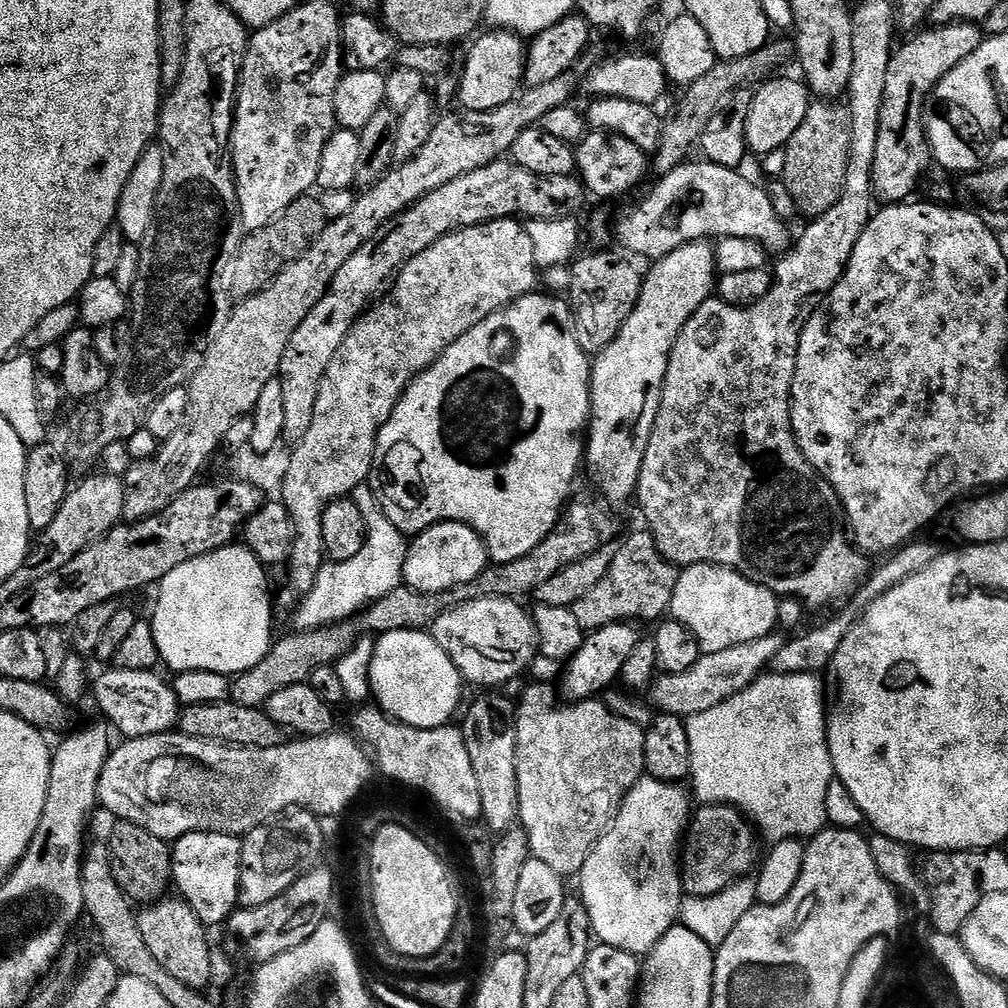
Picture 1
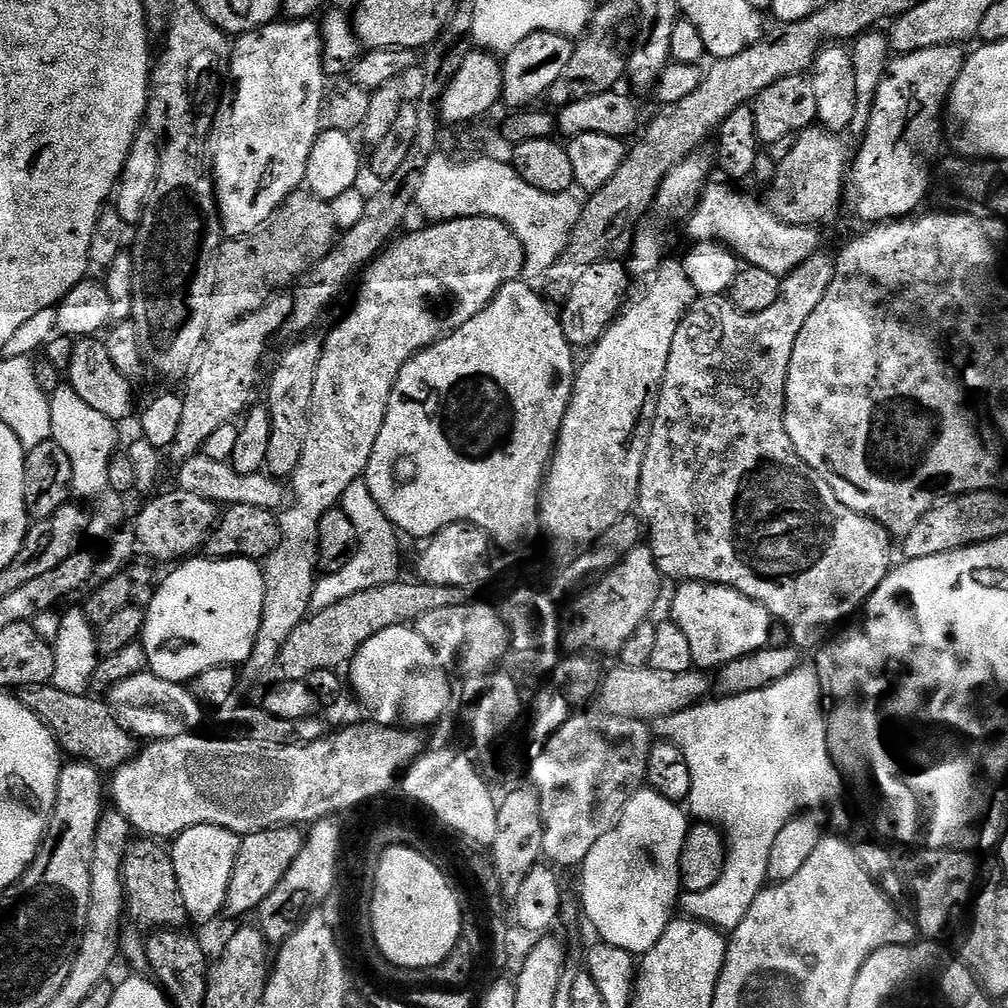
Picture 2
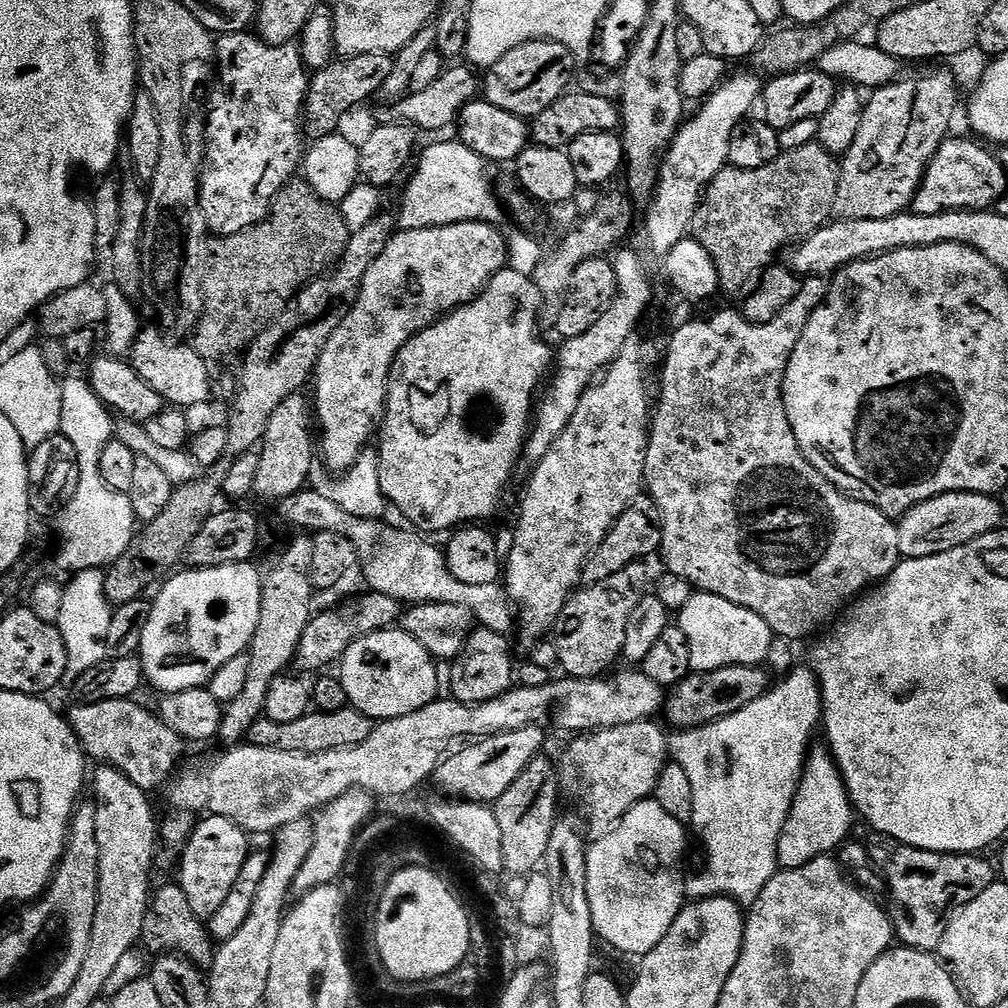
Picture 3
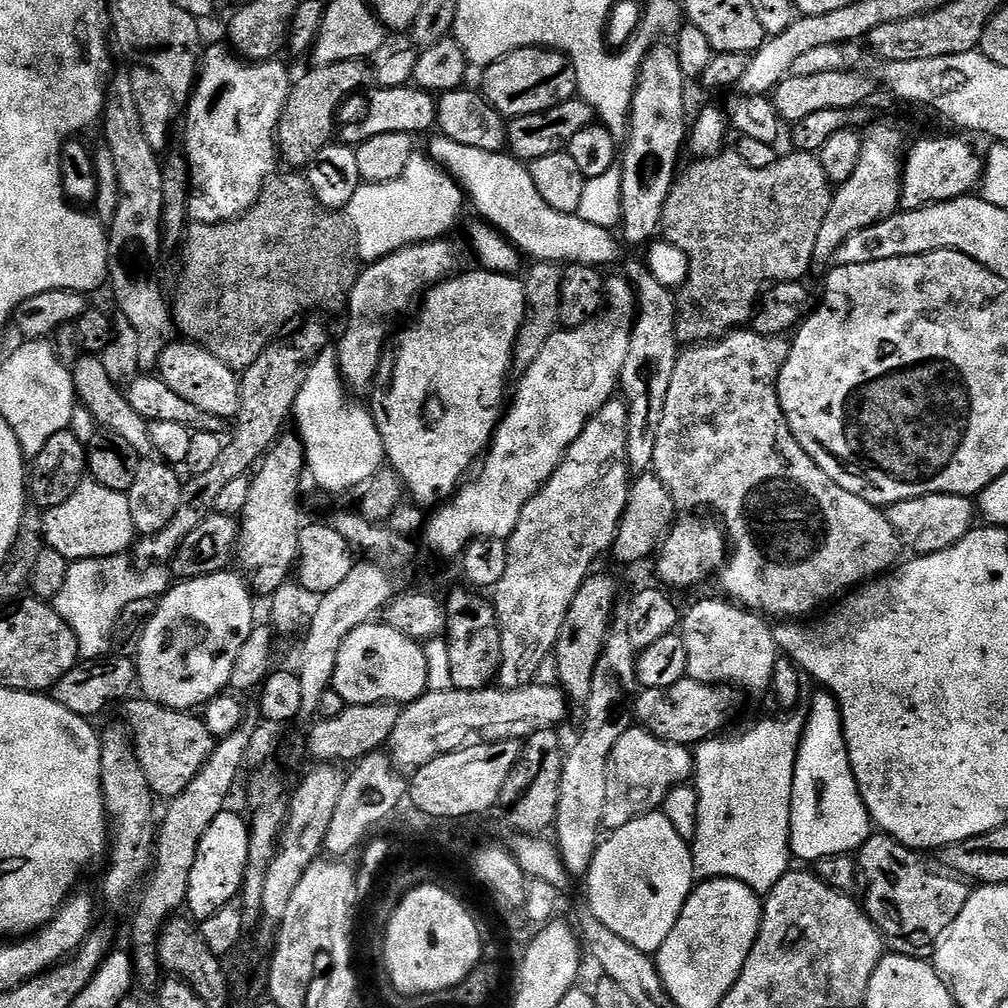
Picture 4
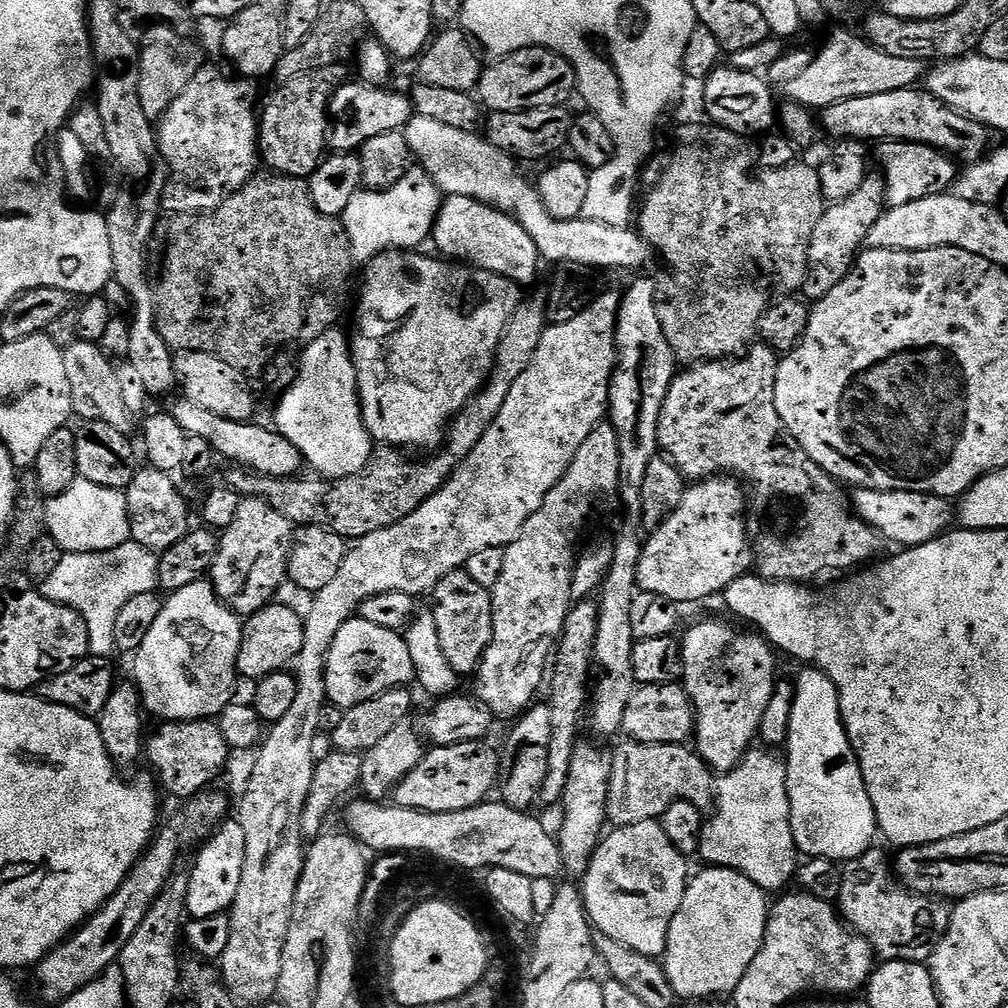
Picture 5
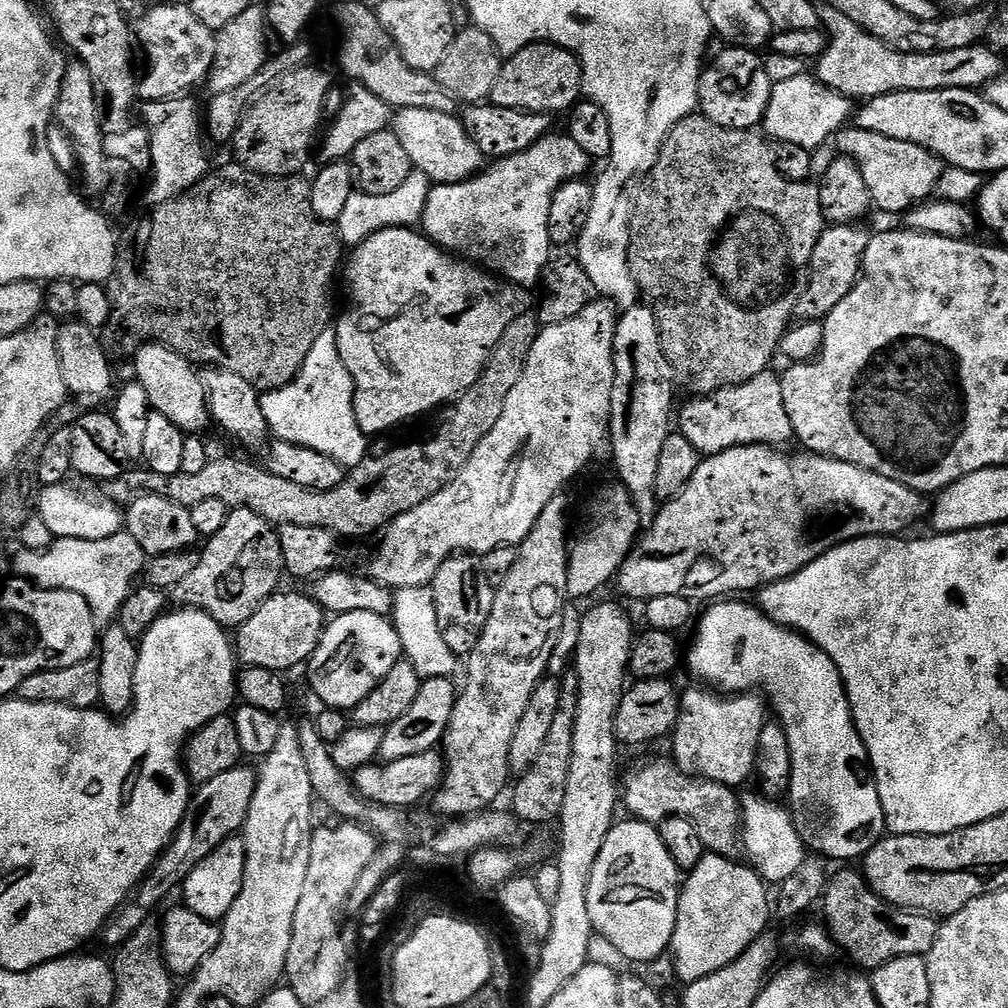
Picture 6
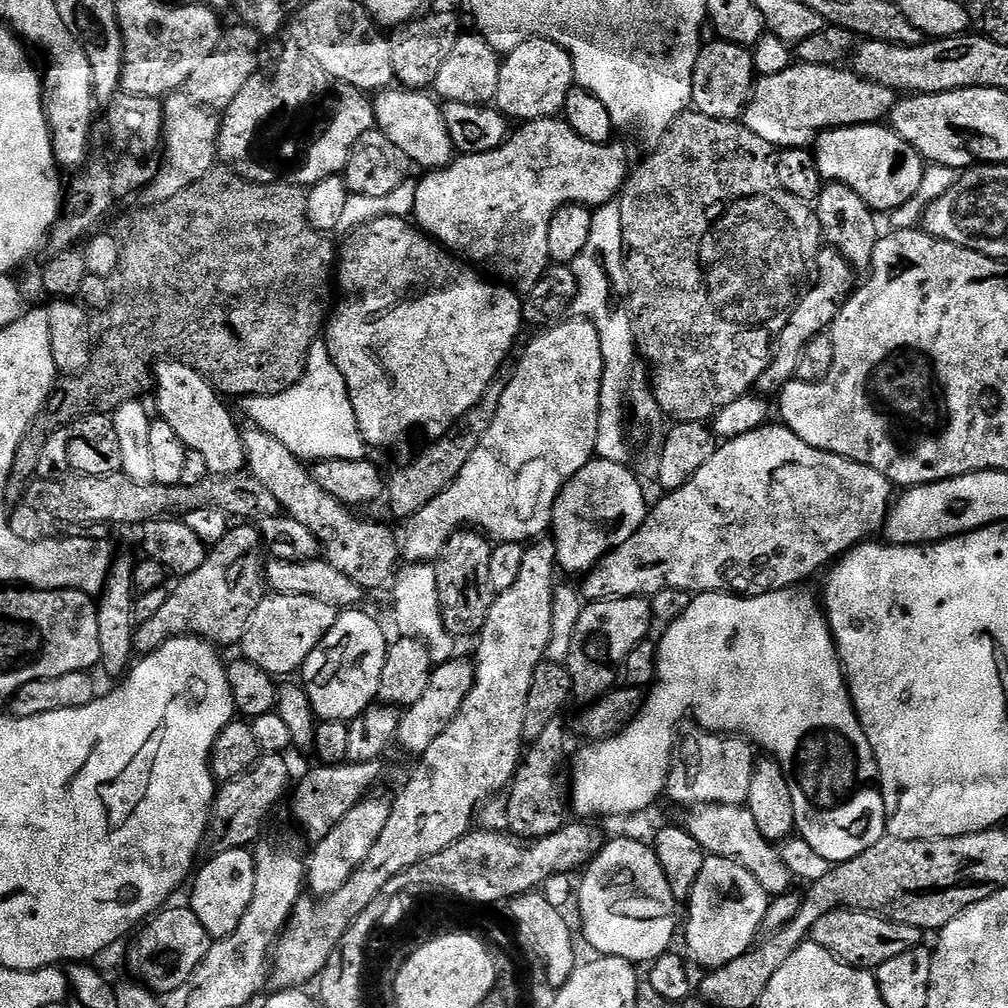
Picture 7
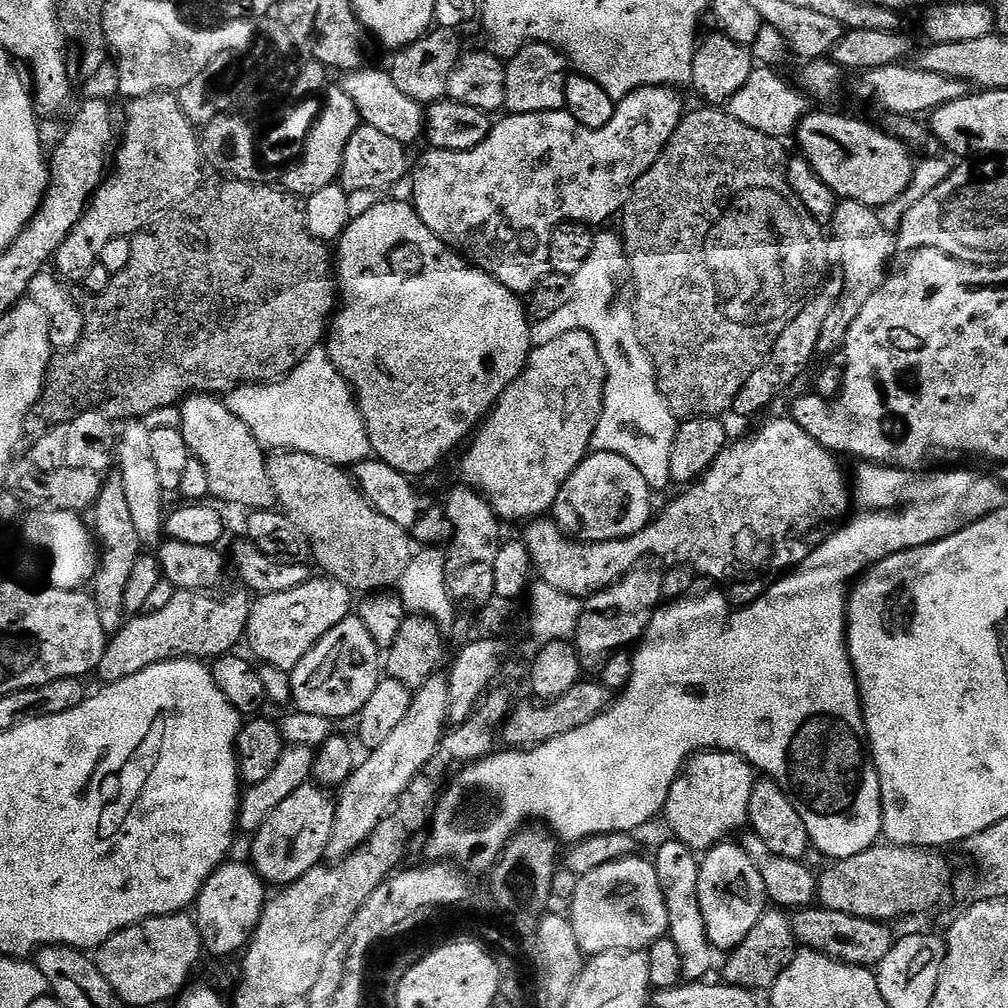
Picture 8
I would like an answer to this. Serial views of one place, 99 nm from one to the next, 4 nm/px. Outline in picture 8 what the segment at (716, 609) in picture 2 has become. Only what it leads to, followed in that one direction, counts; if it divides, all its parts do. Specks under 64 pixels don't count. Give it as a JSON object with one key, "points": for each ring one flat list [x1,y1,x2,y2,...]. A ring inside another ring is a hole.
{"points":[[698,752,685,764,683,772,674,782,664,803,663,819,668,819,668,828,675,839,697,850,716,847,731,832,739,833,749,823,750,798,754,793,758,776,744,757,733,752]]}

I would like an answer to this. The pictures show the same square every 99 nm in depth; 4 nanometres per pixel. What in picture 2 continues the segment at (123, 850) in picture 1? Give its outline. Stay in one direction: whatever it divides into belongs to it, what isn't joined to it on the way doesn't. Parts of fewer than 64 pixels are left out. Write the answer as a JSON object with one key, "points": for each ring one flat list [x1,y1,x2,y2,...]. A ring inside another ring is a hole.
{"points":[[136,838,133,839,132,844,128,848,128,853,124,859,124,892,126,895,126,912,129,917,132,916,141,924,139,927,141,929,148,928,147,930,180,930,185,927,184,923,189,923,190,917,188,911,186,910,186,901,182,898,182,890,178,890,178,878,174,874,174,862,172,861,172,853,167,847,164,848,163,843,157,842,152,838]]}

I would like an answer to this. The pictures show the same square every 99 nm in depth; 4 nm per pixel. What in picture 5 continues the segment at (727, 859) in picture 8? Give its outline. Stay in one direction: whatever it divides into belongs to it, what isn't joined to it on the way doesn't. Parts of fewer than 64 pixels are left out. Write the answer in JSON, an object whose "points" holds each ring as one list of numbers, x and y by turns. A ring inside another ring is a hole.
{"points":[[729,868,703,869,691,877,684,892,682,906,678,908,668,927,667,946,664,948,662,963,671,986,679,999,698,1000,718,994,730,994,743,978,750,962,758,954,764,941,765,926,768,924,770,911,767,893,763,888,751,882,741,872]]}

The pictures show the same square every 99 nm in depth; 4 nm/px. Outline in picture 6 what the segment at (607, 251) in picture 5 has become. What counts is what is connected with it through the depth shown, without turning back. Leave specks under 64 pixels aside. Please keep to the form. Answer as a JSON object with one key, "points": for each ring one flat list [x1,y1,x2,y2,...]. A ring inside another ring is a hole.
{"points":[[402,108,395,113,394,131,406,154,410,154,413,169,426,174,433,185,457,184,485,167,485,156,474,142,470,142,470,134,466,134,463,123,456,116,438,114,438,110]]}

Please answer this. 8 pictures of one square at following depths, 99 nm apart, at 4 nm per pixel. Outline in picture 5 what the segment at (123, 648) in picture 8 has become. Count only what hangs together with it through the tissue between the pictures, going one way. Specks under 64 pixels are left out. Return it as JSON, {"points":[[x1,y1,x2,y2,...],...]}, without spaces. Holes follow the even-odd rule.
{"points":[[263,498,241,499,238,510,234,514,228,527,223,529,218,540,216,557,212,563,210,573,210,583,216,595,241,618,252,616,260,608,273,603,276,591,280,588,280,583,285,583,288,575,288,555,292,549,292,533,294,525,274,506,268,504]]}

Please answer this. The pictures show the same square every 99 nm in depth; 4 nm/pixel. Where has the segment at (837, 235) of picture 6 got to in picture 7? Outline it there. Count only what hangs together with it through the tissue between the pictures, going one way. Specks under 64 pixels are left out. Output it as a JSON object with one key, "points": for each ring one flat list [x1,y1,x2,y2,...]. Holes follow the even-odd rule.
{"points":[[821,247,820,253,816,255,814,279,807,291,801,295,800,301,794,306,786,326,782,326,772,349,772,361,768,363,766,370,762,370,758,378,755,391,761,397,775,397,790,381,796,379,798,361,802,358,802,350,806,348,806,342,810,342,810,338,827,333,831,329,837,314,854,291,854,285,857,283,855,274,857,275,854,265,837,248]]}

